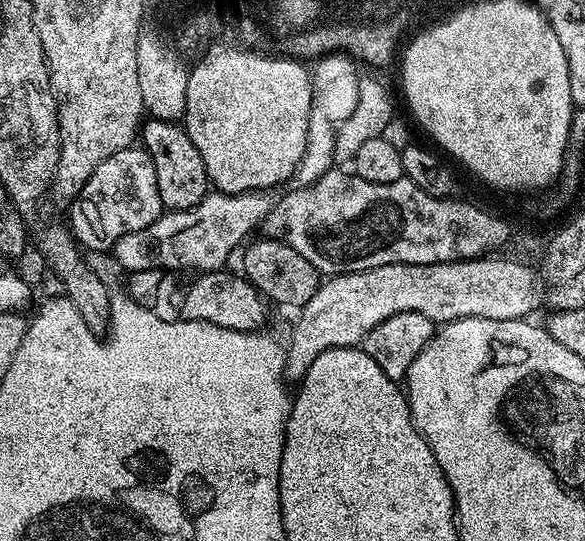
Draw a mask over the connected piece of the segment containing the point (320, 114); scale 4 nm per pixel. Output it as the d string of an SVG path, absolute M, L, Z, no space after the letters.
M341 53L325 55L313 67L314 94L309 112L308 138L296 173L296 180L298 180L299 185L308 185L335 167L334 133L337 127L346 121L355 110L359 92L360 73L355 67L357 67L355 61L350 56Z

